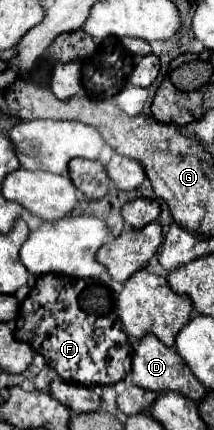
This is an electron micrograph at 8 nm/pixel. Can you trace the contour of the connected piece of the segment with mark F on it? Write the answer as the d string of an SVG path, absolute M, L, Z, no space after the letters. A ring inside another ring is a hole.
M44 274L36 278L28 298L22 302L16 318L16 338L28 342L38 354L42 354L50 368L68 384L82 386L110 386L126 378L132 364L132 344L122 328L116 312L116 300L112 292L96 280L78 280L62 274Z

